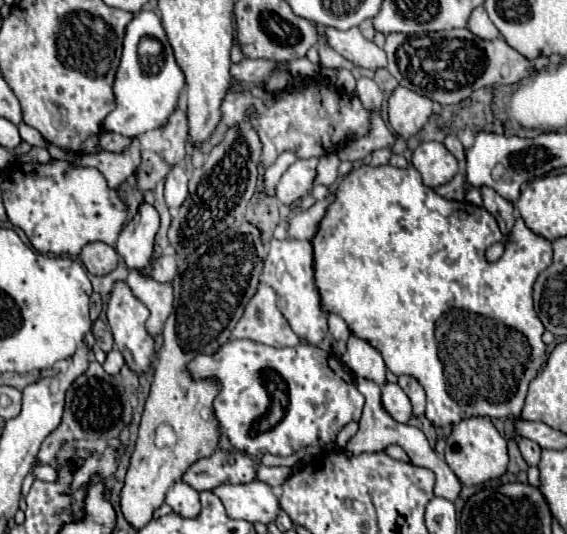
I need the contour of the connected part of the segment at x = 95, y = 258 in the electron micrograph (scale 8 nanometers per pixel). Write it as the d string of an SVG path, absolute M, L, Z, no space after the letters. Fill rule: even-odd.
M92 242L92 244L86 244L82 248L80 260L90 274L104 276L104 274L110 274L116 268L120 256L112 246L102 244L102 242Z

